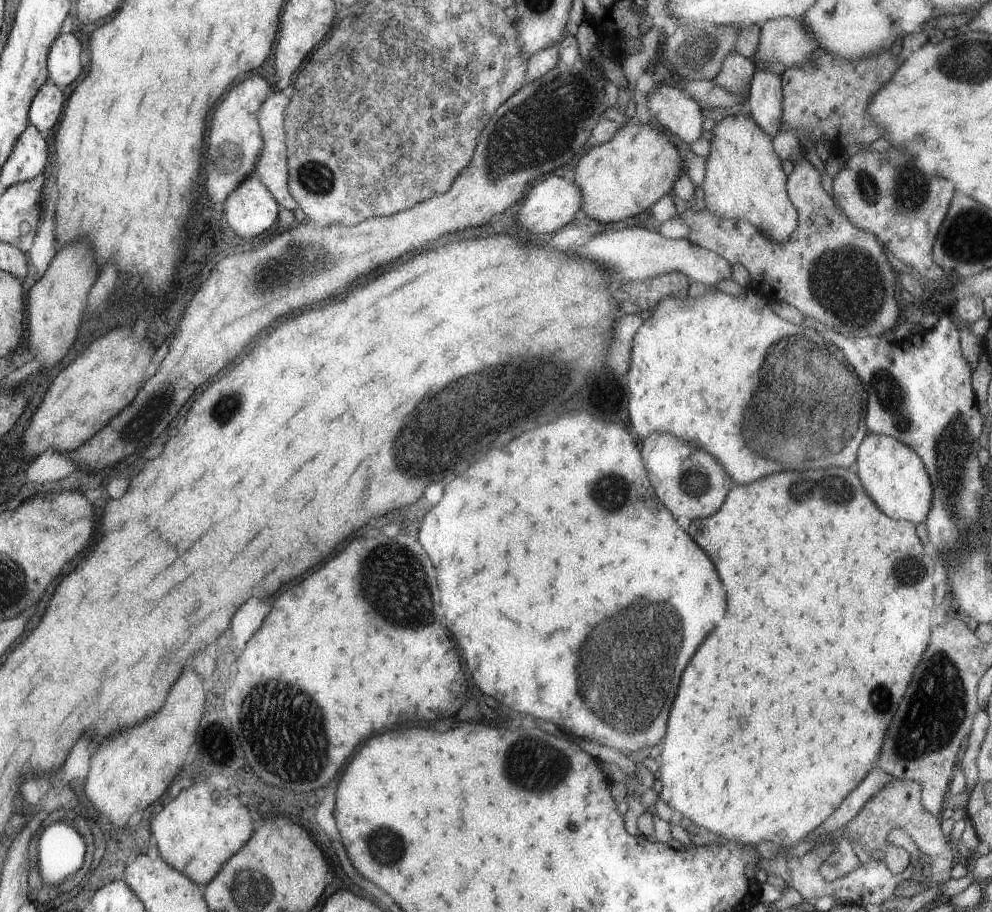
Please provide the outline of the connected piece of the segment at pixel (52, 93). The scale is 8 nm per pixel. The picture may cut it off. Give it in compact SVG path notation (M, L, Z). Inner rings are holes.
M52 80L46 81L31 102L29 122L43 134L47 134L60 120L60 114L66 103L63 88Z

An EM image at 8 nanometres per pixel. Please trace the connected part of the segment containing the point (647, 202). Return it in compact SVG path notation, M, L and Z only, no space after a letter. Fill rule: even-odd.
M637 121L624 124L612 140L589 148L580 160L574 161L573 164L575 173L572 182L576 183L581 192L580 209L585 212L586 217L606 224L614 224L648 210L664 195L670 195L674 181L684 171L688 171L683 165L678 148L668 135Z

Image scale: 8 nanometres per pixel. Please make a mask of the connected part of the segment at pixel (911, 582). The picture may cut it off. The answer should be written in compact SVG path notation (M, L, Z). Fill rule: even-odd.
M828 467L823 469L806 469L804 471L782 471L776 474L769 474L768 476L760 477L754 482L732 487L732 490L728 493L726 500L722 503L720 510L716 511L716 514L712 516L692 519L690 526L686 532L700 545L700 548L712 558L716 570L718 570L718 576L720 580L724 582L724 588L726 588L726 596L728 596L728 610L726 610L726 616L724 616L724 622L718 624L716 630L712 630L712 634L704 640L704 644L698 648L698 652L692 656L690 664L686 666L684 674L682 674L682 682L680 682L680 690L678 690L678 696L674 700L674 706L672 706L672 712L670 712L670 720L668 720L668 732L666 732L666 738L664 738L664 752L662 752L662 758L659 758L661 763L660 767L660 781L658 783L659 798L664 800L666 804L673 810L678 810L684 817L689 818L692 823L699 827L706 828L719 836L724 841L738 841L747 845L756 846L758 843L764 840L764 842L774 842L774 844L780 844L781 847L789 848L792 845L798 844L814 830L818 828L820 824L826 820L830 814L832 814L842 801L864 780L867 778L870 772L878 766L877 758L880 756L882 745L884 744L886 730L892 722L892 716L899 707L900 700L904 696L908 685L910 684L913 672L916 665L920 662L923 652L931 641L932 626L930 625L930 614L934 609L934 582L932 576L934 576L934 560L926 554L924 550L924 544L920 542L918 534L916 533L916 525L910 521L894 520L890 518L884 511L878 508L878 505L870 498L870 495L864 490L861 483L861 478L858 473L852 473L849 469L844 467ZM798 476L816 476L816 482L820 482L818 478L822 476L844 476L844 484L852 484L854 486L854 496L846 502L840 502L840 500L832 500L832 498L826 498L824 494L820 494L820 488L812 488L812 496L804 498L806 492L802 494L794 494L792 492L792 486L798 484Z

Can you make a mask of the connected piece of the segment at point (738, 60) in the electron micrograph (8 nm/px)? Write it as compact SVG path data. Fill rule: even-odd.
M735 50L726 56L714 80L734 94L749 94L749 86L756 69L752 60Z

